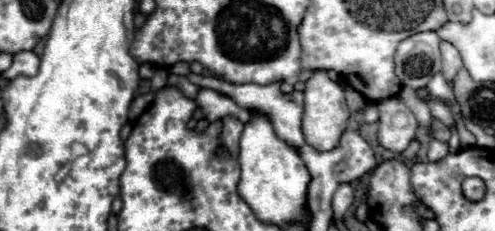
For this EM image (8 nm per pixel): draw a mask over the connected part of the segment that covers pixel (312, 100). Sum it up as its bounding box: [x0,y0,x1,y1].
[302,70,350,150]

